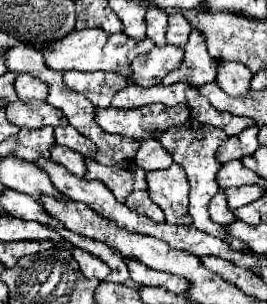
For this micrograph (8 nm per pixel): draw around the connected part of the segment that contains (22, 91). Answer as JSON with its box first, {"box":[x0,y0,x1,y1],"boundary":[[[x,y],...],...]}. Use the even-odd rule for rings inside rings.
{"box":[16,73,48,101],"boundary":[[[18,73],[16,77],[16,93],[20,99],[24,101],[30,101],[30,99],[46,99],[48,97],[48,85],[38,81],[38,77],[32,77],[28,73]]]}

